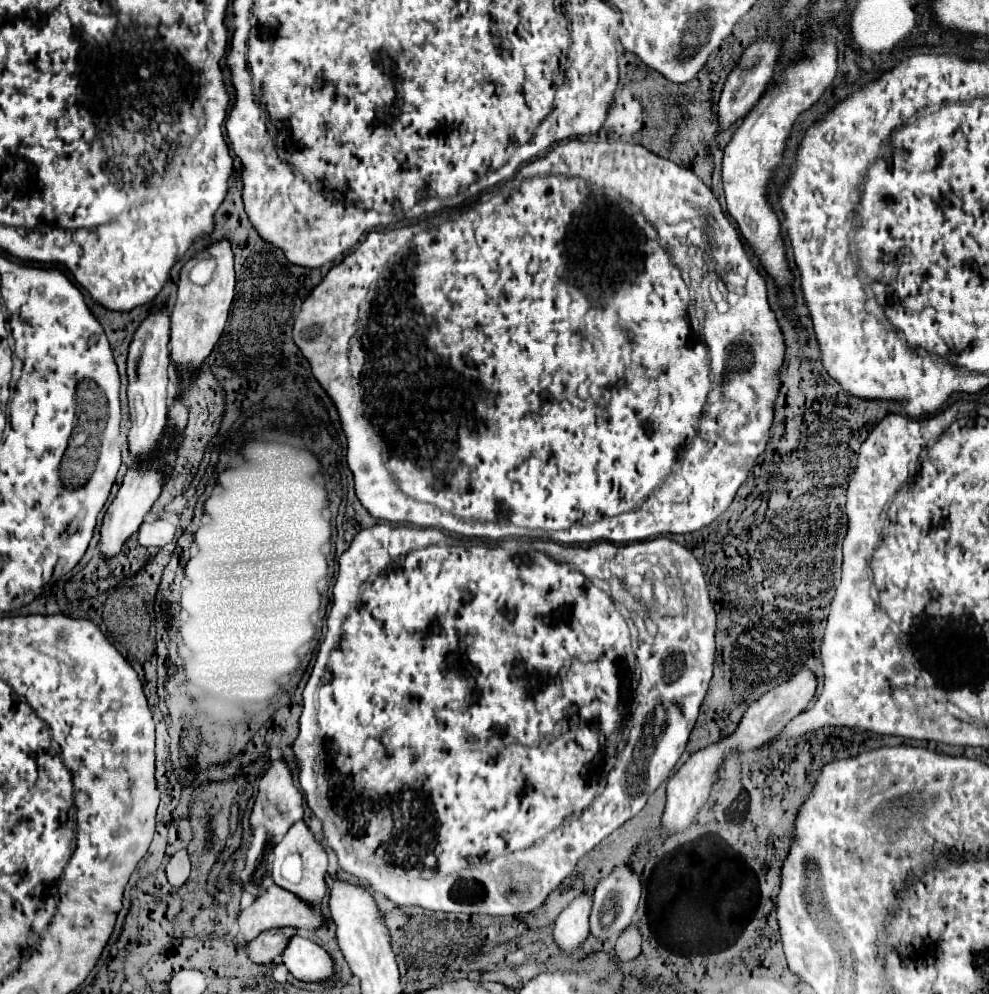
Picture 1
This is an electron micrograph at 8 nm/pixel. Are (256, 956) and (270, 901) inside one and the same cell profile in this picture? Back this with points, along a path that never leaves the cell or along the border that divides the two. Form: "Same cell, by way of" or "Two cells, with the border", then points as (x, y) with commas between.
Two cells, with the border (247, 952), (249, 944), (259, 934), (267, 930), (295, 927), (302, 933)

